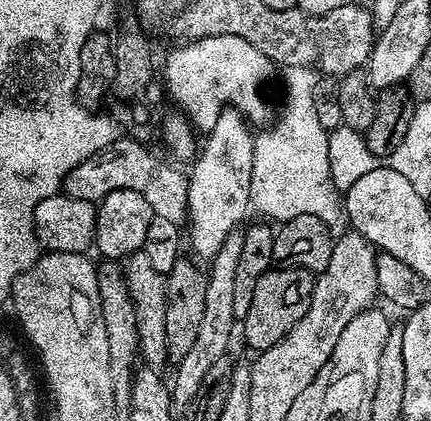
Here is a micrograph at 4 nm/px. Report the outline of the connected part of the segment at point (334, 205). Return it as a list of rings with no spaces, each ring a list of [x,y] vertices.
[[[287,66],[284,73],[286,95],[282,98],[282,111],[254,139],[250,200],[259,215],[275,218],[278,224],[296,216],[316,216],[334,224],[344,206],[329,171],[328,132],[312,105],[312,78],[300,66]]]

